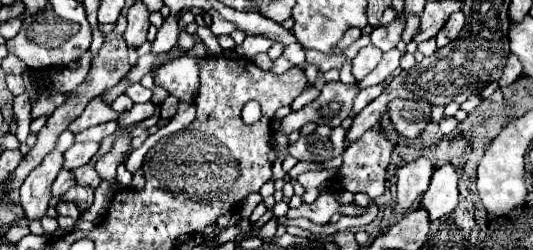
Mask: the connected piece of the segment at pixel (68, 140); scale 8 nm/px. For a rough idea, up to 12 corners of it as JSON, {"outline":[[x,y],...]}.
{"outline":[[62,131],[58,145],[22,183],[24,217],[42,219],[50,187],[62,167],[62,153],[74,133]]}

